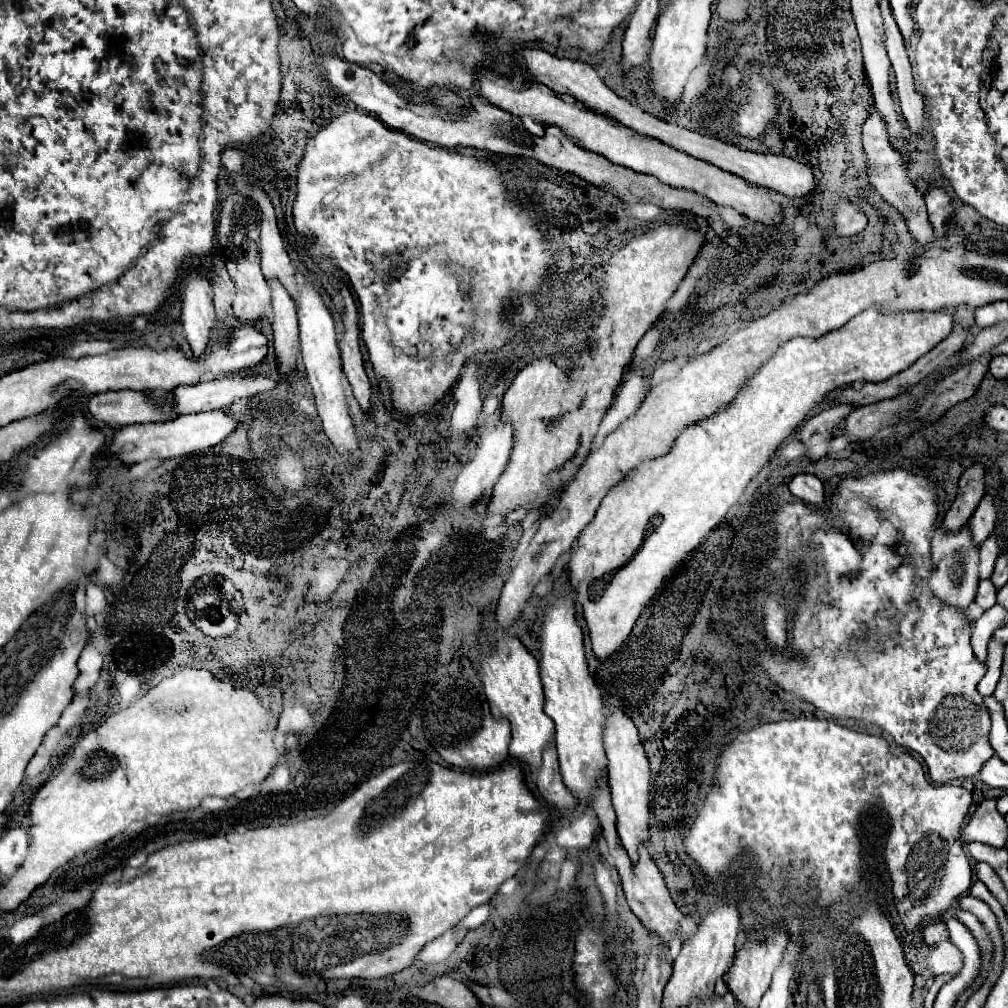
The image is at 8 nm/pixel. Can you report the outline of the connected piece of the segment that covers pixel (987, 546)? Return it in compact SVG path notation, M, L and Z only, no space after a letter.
M991 535L981 547L979 547L979 579L989 579L995 567L995 561L999 557L999 547L995 537Z

